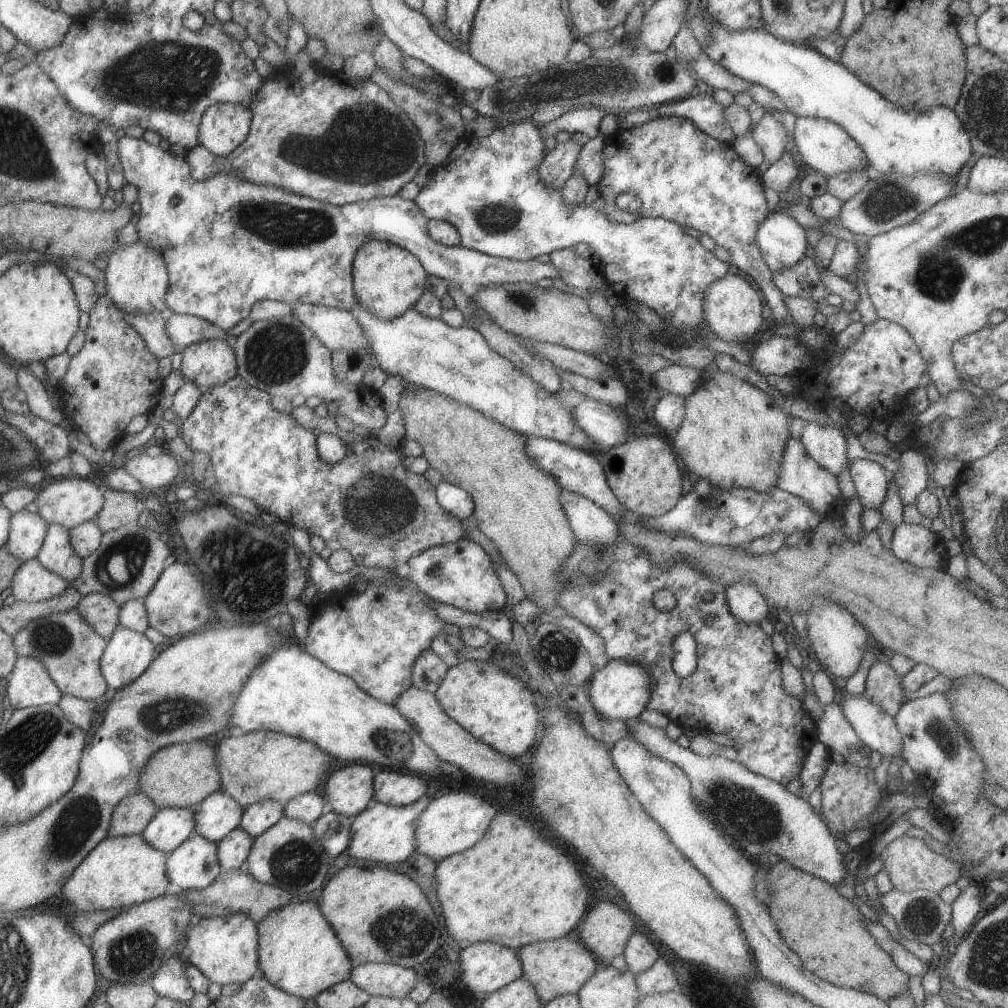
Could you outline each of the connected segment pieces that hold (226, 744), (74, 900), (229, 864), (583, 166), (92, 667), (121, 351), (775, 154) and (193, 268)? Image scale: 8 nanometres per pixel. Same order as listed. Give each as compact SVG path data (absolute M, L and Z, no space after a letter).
M277 732L227 736L215 748L215 764L221 774L221 790L243 808L261 800L273 800L285 806L291 798L313 792L333 762L333 758L327 752L321 752L313 742Z
M141 834L115 836L101 840L83 862L73 870L71 878L63 884L63 898L79 912L95 910L121 910L139 906L171 892L171 880L167 878L167 854L145 842Z
M235 828L227 836L223 836L221 842L217 842L217 858L223 872L245 868L253 840L255 838L249 836L243 828Z
M597 134L593 140L589 140L579 150L579 160L575 164L575 172L579 172L589 186L597 186L603 176L603 148L605 148L605 136Z
M75 608L63 614L37 618L29 622L23 630L19 630L13 638L17 654L25 658L37 658L47 668L61 696L73 696L91 702L103 698L109 688L101 674L101 664L99 664L103 650L107 648L107 642L109 640L99 636Z
M105 294L97 298L89 310L89 324L85 330L85 344L71 356L67 374L57 386L63 418L69 420L77 432L83 432L91 448L101 456L125 438L125 426L139 414L155 410L157 388L157 358L151 354L143 338L127 324L125 314Z
M765 112L761 116L761 120L757 124L751 124L751 138L755 140L755 144L759 146L759 150L763 152L765 160L769 160L771 164L775 164L785 148L785 136L787 136L787 128L781 122L773 120L773 114Z
M119 138L117 156L123 168L125 182L135 186L139 196L139 220L135 224L137 238L159 250L167 266L167 310L171 310L171 314L197 316L215 324L223 332L247 318L249 308L255 300L279 300L291 306L295 302L303 302L313 306L337 308L341 312L347 310L351 314L357 304L353 292L351 262L359 246L367 240L381 240L405 248L419 260L427 276L457 284L463 294L475 292L485 286L535 284L541 278L557 278L557 270L551 266L551 262L541 264L537 262L537 258L529 262L511 262L469 248L447 248L433 242L427 232L427 218L423 210L415 202L405 200L399 194L391 198L371 198L353 204L331 206L267 182L245 180L235 170L227 168L213 170L203 180L193 180L187 158L179 158L169 150L151 146L143 138Z

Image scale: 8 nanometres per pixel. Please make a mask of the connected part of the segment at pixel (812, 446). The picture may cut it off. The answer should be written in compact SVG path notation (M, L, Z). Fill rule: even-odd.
M805 420L799 436L805 452L821 466L823 470L831 472L833 476L839 476L841 470L847 466L849 460L845 458L847 454L847 440L841 430L837 430L833 424L819 424Z

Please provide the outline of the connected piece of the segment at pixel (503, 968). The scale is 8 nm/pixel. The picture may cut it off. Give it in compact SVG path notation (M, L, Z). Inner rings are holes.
M493 942L465 944L465 950L459 954L461 980L475 994L497 992L523 976L517 952Z

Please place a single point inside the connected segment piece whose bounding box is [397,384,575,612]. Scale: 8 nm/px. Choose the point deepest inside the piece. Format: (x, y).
(517, 507)

